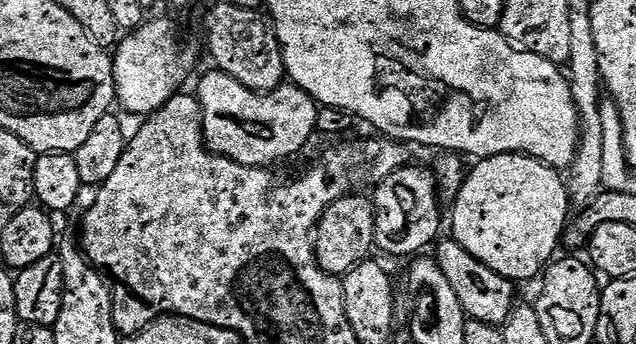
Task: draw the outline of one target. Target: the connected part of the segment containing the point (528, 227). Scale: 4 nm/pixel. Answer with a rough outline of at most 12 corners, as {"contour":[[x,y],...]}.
{"contour":[[531,155],[480,159],[450,238],[512,281],[542,276],[573,204]]}

